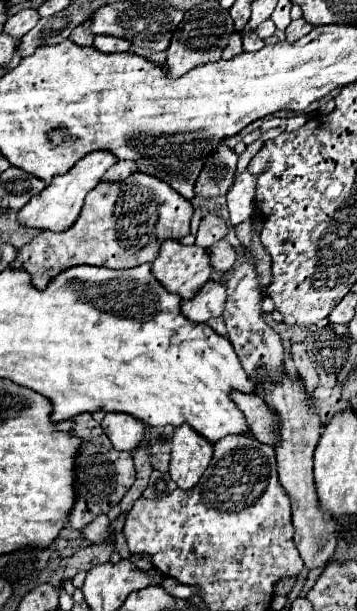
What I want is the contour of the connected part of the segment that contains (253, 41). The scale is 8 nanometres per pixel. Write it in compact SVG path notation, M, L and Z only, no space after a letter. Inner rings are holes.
M254 32L243 38L243 50L245 52L255 52L264 46L264 41Z

